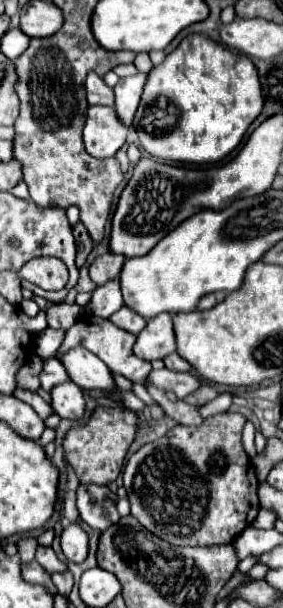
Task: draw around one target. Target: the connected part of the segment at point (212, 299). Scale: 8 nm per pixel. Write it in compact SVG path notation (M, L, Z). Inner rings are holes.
M212 292L212 294L208 294L208 296L204 296L202 300L200 300L200 310L210 310L210 308L214 308L218 302L222 302L224 300L224 292Z

